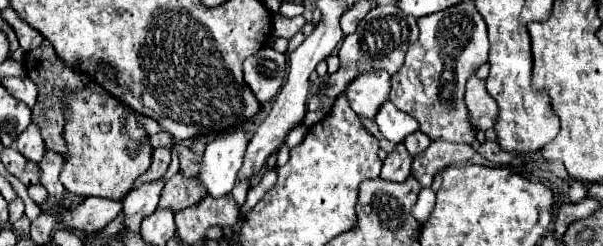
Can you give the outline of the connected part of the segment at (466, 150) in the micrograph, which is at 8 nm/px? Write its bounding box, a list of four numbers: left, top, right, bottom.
[413,140,475,188]

